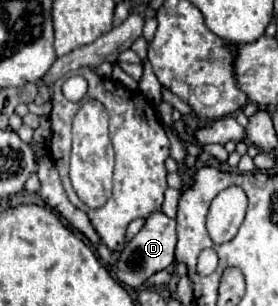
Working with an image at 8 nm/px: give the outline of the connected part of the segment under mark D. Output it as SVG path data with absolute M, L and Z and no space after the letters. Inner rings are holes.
M162 210L152 212L142 230L126 244L122 250L118 262L116 262L116 276L120 282L138 288L142 282L146 282L154 272L168 268L174 262L174 246L176 246L176 220L168 218Z

